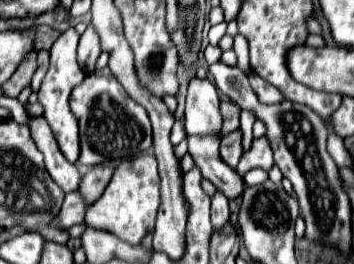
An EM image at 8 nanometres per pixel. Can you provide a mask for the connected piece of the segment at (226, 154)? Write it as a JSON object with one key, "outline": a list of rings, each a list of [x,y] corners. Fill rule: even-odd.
{"outline":[[[236,129],[232,133],[226,133],[220,141],[220,155],[222,159],[236,169],[240,157],[242,157],[242,129]]]}

